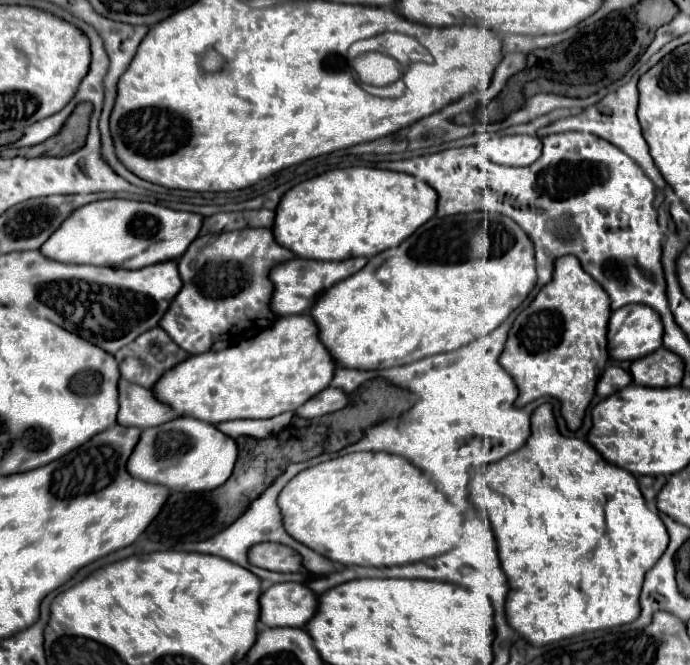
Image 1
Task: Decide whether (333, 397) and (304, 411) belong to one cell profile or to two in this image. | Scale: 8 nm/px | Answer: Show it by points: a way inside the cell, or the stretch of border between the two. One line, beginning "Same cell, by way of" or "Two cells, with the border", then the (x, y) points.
Same cell, by way of (319, 403)

